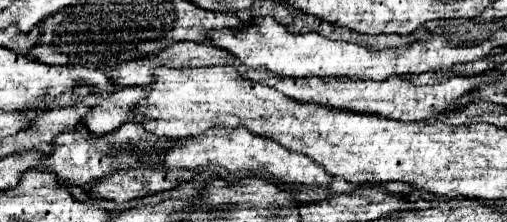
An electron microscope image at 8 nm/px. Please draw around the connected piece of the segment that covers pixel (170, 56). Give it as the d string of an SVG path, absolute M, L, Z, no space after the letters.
M180 42L164 48L162 52L154 54L158 64L168 68L194 68L194 66L234 66L236 70L244 70L246 66L238 62L226 50L218 50L210 44L196 44L196 42Z

